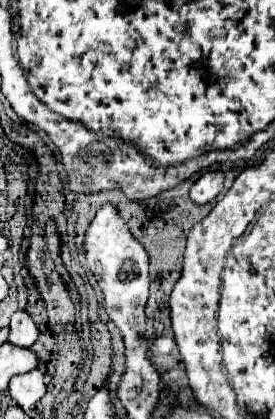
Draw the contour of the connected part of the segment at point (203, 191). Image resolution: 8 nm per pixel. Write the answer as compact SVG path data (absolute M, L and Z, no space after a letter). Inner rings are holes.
M208 170L204 172L190 188L190 198L196 204L206 204L214 200L224 188L224 172L222 170Z

